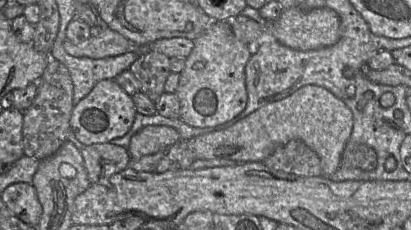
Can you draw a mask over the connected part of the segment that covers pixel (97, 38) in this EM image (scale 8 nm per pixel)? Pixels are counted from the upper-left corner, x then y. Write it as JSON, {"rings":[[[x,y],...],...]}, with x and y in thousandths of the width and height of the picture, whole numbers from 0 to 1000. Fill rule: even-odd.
{"rings":[[[229,113],[221,130],[221,161],[195,191],[180,191],[161,170],[156,213],[163,230],[185,248],[248,257],[299,239],[326,217],[328,196],[321,183],[265,117],[248,126]]]}

